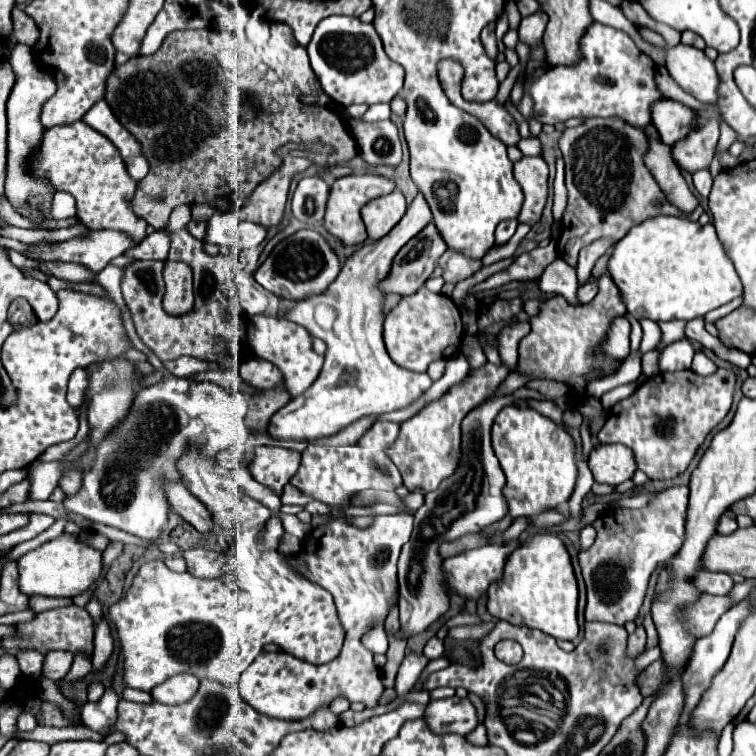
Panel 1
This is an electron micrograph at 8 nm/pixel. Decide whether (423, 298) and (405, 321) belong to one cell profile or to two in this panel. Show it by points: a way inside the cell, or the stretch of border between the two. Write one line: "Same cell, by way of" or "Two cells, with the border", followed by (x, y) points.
Same cell, by way of (415, 312)

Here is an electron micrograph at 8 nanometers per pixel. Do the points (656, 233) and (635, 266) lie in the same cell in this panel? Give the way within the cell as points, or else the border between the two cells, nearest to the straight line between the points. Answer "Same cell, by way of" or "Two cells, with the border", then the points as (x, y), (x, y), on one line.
Same cell, by way of (646, 250)

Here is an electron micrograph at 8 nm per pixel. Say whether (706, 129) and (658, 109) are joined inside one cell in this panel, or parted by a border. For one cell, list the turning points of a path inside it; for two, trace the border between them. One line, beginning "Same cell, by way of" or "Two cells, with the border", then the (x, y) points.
Two cells, with the border (670, 147), (684, 137), (687, 137), (689, 132), (692, 132), (694, 127), (696, 127), (698, 117), (695, 116), (693, 110)

